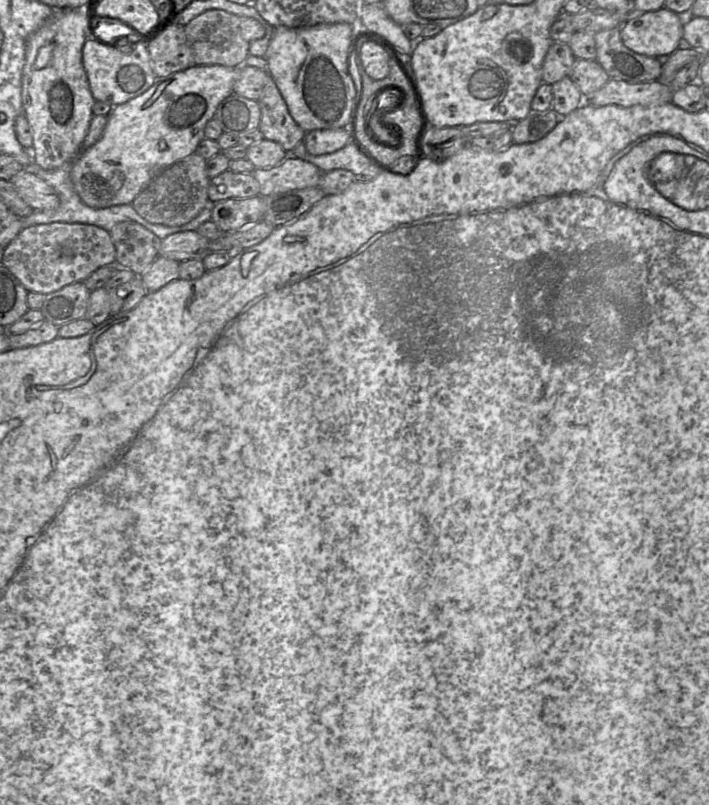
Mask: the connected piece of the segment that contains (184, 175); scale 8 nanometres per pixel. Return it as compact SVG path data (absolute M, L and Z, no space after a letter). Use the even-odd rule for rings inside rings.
M193 153L157 175L152 182L134 199L135 211L153 224L181 226L193 220L208 201L210 178L207 174L207 160Z

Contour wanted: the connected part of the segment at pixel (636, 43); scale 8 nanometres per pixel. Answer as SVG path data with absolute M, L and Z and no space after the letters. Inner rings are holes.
M663 7L645 13L635 13L620 27L620 36L624 45L632 51L648 57L671 55L683 45L683 24L687 16L680 16Z

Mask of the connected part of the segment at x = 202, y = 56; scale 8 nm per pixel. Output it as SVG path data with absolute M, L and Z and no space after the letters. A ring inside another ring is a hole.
M222 9L206 10L188 22L184 29L196 65L240 67L249 55L250 43L265 35L264 26L256 19Z

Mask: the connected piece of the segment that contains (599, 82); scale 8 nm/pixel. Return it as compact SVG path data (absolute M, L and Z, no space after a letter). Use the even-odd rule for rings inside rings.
M576 59L569 75L584 98L603 87L610 77L596 60Z

